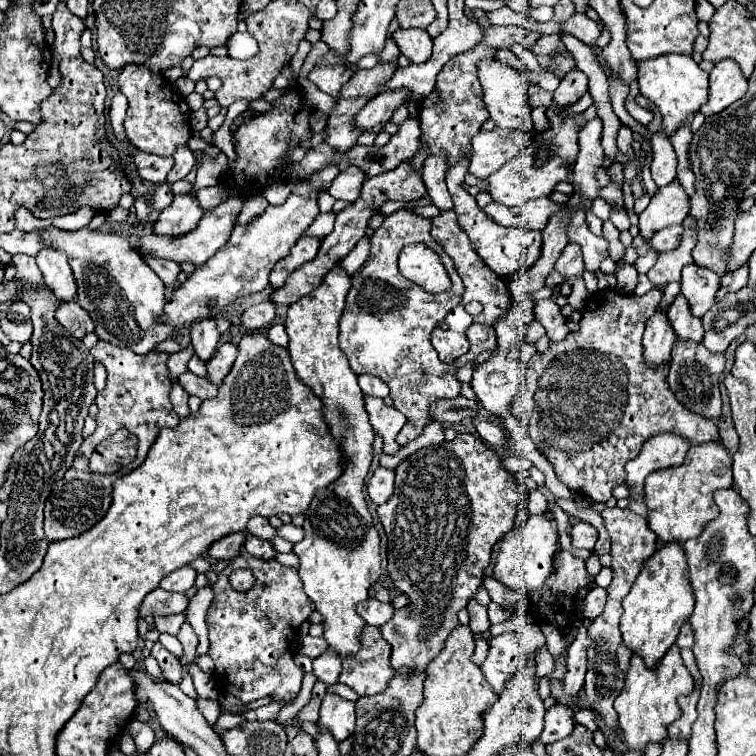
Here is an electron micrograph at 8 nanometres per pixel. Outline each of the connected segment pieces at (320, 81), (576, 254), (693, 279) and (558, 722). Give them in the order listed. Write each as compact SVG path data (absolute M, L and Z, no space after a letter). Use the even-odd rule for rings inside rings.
M317 65L309 71L307 79L311 83L315 83L321 91L325 91L331 97L337 97L337 91L341 91L341 85L347 83L353 77L353 69L345 67L345 65Z
M569 243L561 257L555 263L555 271L561 273L565 279L569 277L581 277L583 275L583 259L581 259L581 247L577 247L575 243Z
M695 263L683 267L681 271L681 295L689 303L695 317L703 317L705 311L715 303L717 275L711 269L699 267Z
M553 705L545 713L545 727L539 737L541 743L553 743L567 737L573 731L573 711L565 705Z

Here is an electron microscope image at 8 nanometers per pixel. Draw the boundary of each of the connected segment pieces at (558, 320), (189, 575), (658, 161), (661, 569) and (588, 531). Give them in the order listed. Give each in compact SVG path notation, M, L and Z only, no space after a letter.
M553 299L535 301L535 319L545 327L551 341L561 341L569 333L565 327L565 317L559 313L559 307Z
M189 565L185 567L179 567L177 571L165 575L161 579L161 589L165 591L177 591L177 593L185 593L187 589L191 589L195 585L195 577L197 577L197 571L191 569Z
M655 133L651 135L651 147L653 147L653 163L651 163L651 175L653 181L663 187L669 185L677 177L677 155L673 151L673 145L665 135Z
M663 547L649 559L649 563L645 563L645 567L639 573L637 581L633 583L631 591L623 599L623 615L621 615L623 643L625 643L625 647L631 649L631 653L635 653L639 657L643 655L643 663L649 669L655 669L655 665L661 661L661 657L675 643L681 625L689 619L691 613L693 613L693 593L689 591L689 583L685 583L685 553L683 553L683 547Z
M579 521L579 523L575 523L573 529L571 529L571 543L573 543L575 547L583 547L583 549L593 551L593 545L595 545L595 541L597 541L597 535L599 535L599 533L597 533L597 529L595 529L593 525Z

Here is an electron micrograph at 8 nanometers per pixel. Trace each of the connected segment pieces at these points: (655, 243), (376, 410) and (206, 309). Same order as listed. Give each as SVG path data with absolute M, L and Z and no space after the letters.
M673 225L673 227L661 229L661 231L657 231L657 235L653 235L651 247L657 253L665 253L665 251L675 249L679 241L681 241L681 225Z
M363 395L363 399L365 399L365 409L369 413L375 433L379 433L383 437L383 453L395 455L399 451L395 437L401 431L401 427L405 425L405 415L401 415L401 411L397 411L395 407L387 407L383 403L383 399L379 399L379 397Z
M329 163L325 169L305 179L311 187L309 197L291 193L283 205L269 205L261 215L253 217L247 225L239 225L235 221L229 241L203 267L197 267L177 291L171 293L163 309L163 315L159 317L161 323L167 323L173 327L173 331L179 331L185 325L219 315L237 297L267 289L269 273L273 271L275 263L281 257L289 255L289 249L303 237L313 219L319 215L317 195L331 187L337 173L339 173L337 163Z

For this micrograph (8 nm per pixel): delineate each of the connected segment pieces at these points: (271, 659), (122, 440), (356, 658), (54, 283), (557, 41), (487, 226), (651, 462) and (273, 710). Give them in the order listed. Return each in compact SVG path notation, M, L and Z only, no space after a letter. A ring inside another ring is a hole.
M243 551L237 559L233 559L233 563L219 573L217 583L213 585L213 603L209 605L209 613L207 613L207 627L209 627L209 655L215 661L215 679L217 685L223 693L231 693L237 699L241 699L243 703L261 699L261 697L271 697L273 701L283 701L283 703L293 703L293 699L297 697L299 689L301 689L301 679L303 679L303 671L293 663L293 639L295 639L295 631L299 629L299 625L303 621L309 619L311 611L313 611L313 603L311 599L305 595L303 587L301 587L301 579L297 575L295 567L285 567L279 561L271 559L271 561L263 561L257 559L253 555L249 555L247 551ZM235 569L249 569L253 571L255 577L255 585L249 591L235 591L229 583L229 575Z
M121 429L107 437L91 455L89 467L95 473L117 473L121 467L129 465L137 455L137 437Z
M365 625L359 637L361 649L343 659L339 683L349 685L359 697L377 695L385 691L395 675L391 667L391 645L381 637L379 627Z
M41 251L41 255L37 255L37 265L45 277L45 283L53 289L57 299L71 301L77 295L77 285L63 251Z
M543 35L531 47L531 53L533 55L551 55L559 51L559 47L561 47L561 35Z
M459 155L459 161L449 169L447 173L447 187L455 203L455 213L457 213L457 223L461 229L469 235L471 247L475 253L483 259L483 263L497 273L499 277L507 277L517 271L529 269L541 255L541 233L539 231L529 231L529 229L517 229L517 227L501 227L493 219L489 219L475 203L475 197L471 197L462 184L469 169L469 155Z
M665 433L649 439L649 443L645 443L645 447L641 449L641 455L625 465L625 485L629 487L629 499L641 497L643 481L649 473L681 465L687 449L689 441L681 439L681 435Z
M269 703L269 705L259 707L255 711L245 711L245 713L241 713L241 717L247 719L247 721L275 721L279 709L281 709L281 705Z

